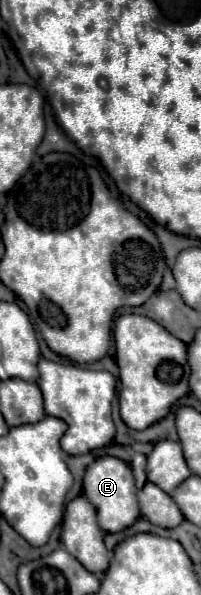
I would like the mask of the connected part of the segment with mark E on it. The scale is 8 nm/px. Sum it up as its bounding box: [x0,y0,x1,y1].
[84,455,140,533]

